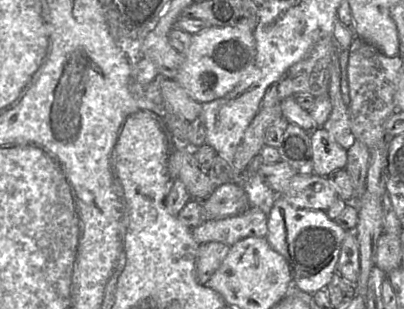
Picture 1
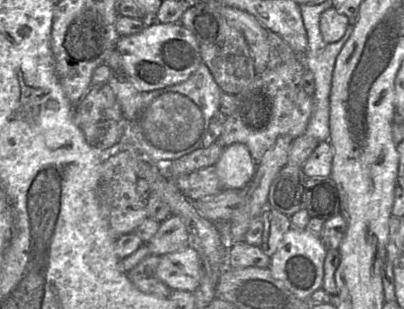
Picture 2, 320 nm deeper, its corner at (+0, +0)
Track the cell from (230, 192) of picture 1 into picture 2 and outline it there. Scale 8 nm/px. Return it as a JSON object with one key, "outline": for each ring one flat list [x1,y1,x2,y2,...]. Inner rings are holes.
{"outline":[[171,215,160,223,158,231,144,245,147,245,152,255,162,256,167,253,173,253,184,250,189,247,188,231,182,218]]}

